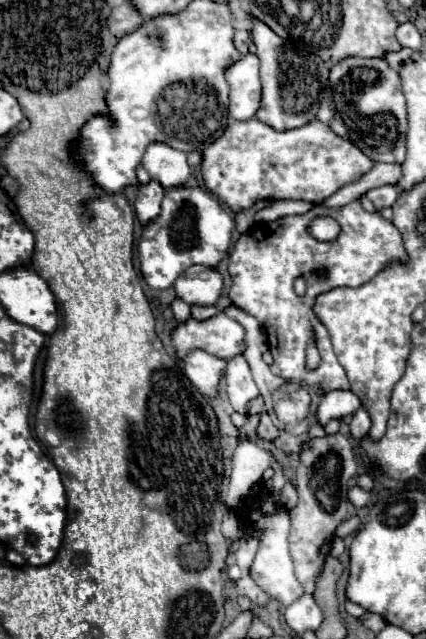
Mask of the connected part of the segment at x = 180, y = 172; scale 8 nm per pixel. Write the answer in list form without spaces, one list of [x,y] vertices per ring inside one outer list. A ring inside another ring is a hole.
[[[151,143],[143,155],[143,167],[149,171],[151,179],[159,181],[165,189],[173,185],[185,185],[191,167],[183,151],[175,151],[165,143]]]

